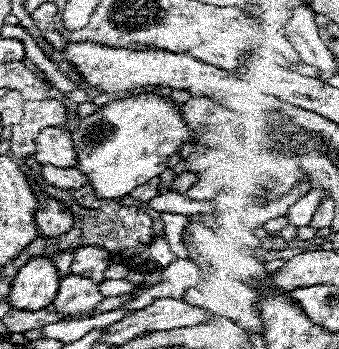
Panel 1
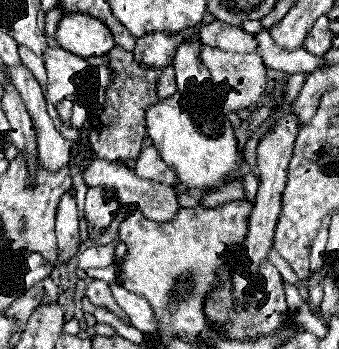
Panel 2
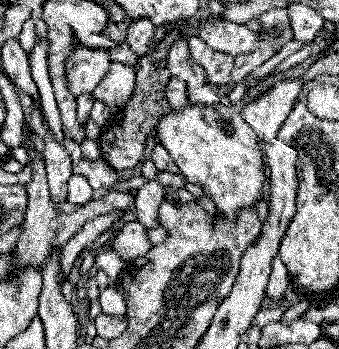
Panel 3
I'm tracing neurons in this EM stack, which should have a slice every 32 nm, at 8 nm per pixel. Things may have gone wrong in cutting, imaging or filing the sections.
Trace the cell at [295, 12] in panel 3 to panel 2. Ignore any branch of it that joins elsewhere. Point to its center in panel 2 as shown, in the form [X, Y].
[319, 41]

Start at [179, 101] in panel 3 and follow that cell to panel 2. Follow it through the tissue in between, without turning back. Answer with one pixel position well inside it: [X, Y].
[166, 86]

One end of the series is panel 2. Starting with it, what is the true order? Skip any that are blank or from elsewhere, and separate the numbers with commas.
2, 1, 3

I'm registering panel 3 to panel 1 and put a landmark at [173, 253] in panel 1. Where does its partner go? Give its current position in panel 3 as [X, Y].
[98, 187]

